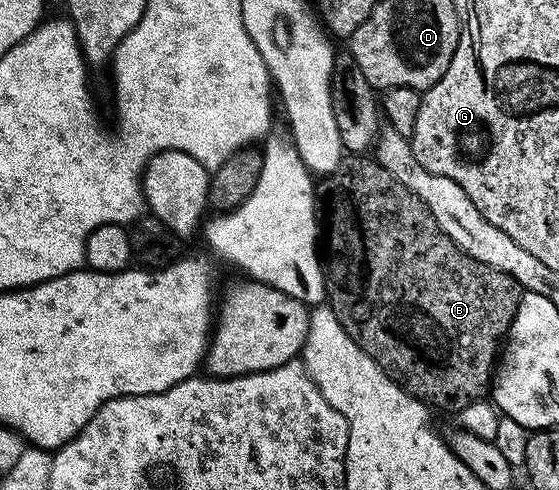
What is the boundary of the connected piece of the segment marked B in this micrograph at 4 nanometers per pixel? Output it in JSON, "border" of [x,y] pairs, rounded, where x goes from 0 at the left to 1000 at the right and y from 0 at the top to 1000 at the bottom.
{"border":[[[630,318],[608,333],[606,343],[571,373],[569,396],[576,406],[576,461],[587,467],[587,480],[578,480],[576,508],[571,512],[574,537],[580,545],[580,598],[585,622],[605,645],[626,688],[646,706],[682,751],[710,782],[737,806],[751,814],[767,831],[782,829],[787,837],[819,837],[830,841],[844,820],[857,820],[875,802],[877,782],[891,745],[891,724],[898,714],[898,700],[916,671],[916,655],[927,637],[927,620],[934,598],[932,584],[905,555],[891,553],[873,539],[857,537],[848,524],[835,520],[801,482],[791,473],[769,424],[750,406],[750,400],[725,376],[716,376],[678,333],[658,318]]]}

